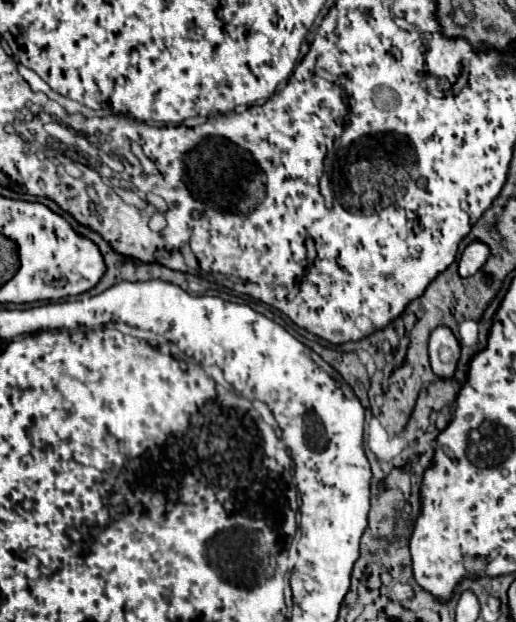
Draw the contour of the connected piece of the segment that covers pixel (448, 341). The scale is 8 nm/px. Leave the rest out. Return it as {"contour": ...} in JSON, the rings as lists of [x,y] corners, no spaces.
{"contour":[[[436,328],[430,334],[430,366],[438,378],[452,378],[460,358],[460,342],[450,328]]]}

